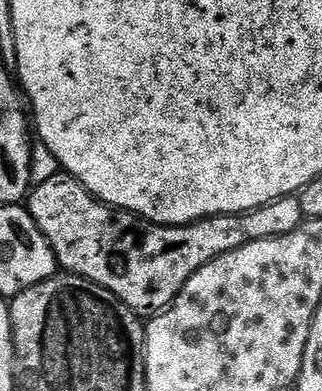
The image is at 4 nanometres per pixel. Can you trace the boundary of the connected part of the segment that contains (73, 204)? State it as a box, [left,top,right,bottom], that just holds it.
[26,175,306,314]

